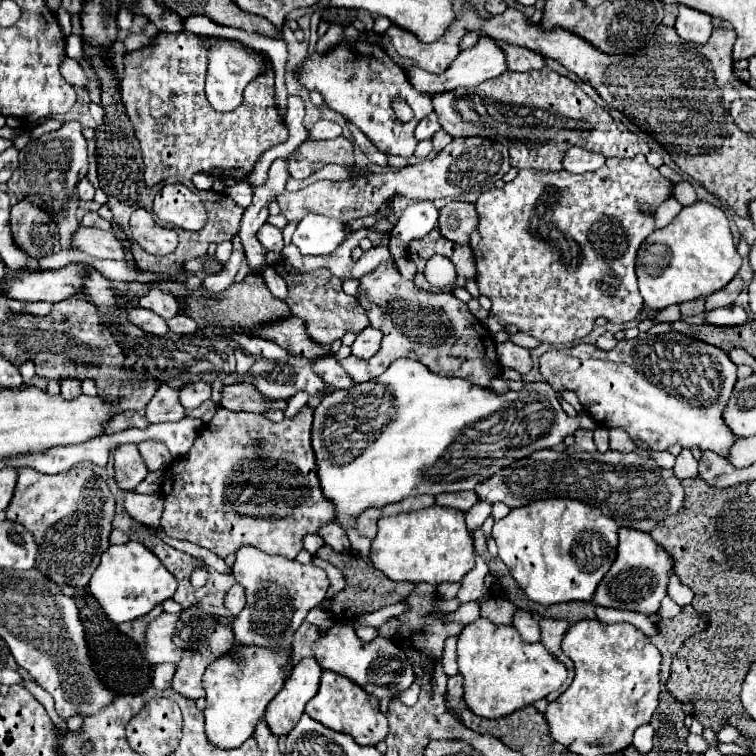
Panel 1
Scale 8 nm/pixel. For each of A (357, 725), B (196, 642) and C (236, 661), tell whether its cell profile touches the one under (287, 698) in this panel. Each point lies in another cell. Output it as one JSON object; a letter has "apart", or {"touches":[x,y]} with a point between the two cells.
{"A":{"touches":[316,693]},"B":"apart","C":{"touches":[274,697]}}

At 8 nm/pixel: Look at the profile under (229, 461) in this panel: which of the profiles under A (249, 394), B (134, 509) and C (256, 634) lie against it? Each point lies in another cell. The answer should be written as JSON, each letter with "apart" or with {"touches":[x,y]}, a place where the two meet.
{"A":{"touches":[240,411]},"B":{"touches":[162,511]},"C":{"touches":[264,551]}}

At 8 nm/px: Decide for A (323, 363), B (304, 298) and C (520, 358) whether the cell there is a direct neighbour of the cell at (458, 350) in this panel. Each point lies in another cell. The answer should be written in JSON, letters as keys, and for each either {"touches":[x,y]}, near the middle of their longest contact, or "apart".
{"A":{"touches":[346,372]},"B":{"touches":[364,308]},"C":{"touches":[497,357]}}

